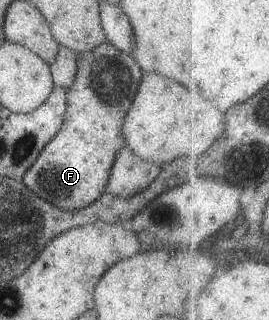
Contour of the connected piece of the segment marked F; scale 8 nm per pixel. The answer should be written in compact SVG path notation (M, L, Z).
M107 41L101 42L91 51L76 54L76 74L73 83L66 88L66 110L61 127L39 152L37 159L21 176L22 184L30 189L39 199L69 211L84 208L93 203L106 191L110 178L110 169L118 151L125 146L122 125L137 93L141 71L133 57L119 53Z

